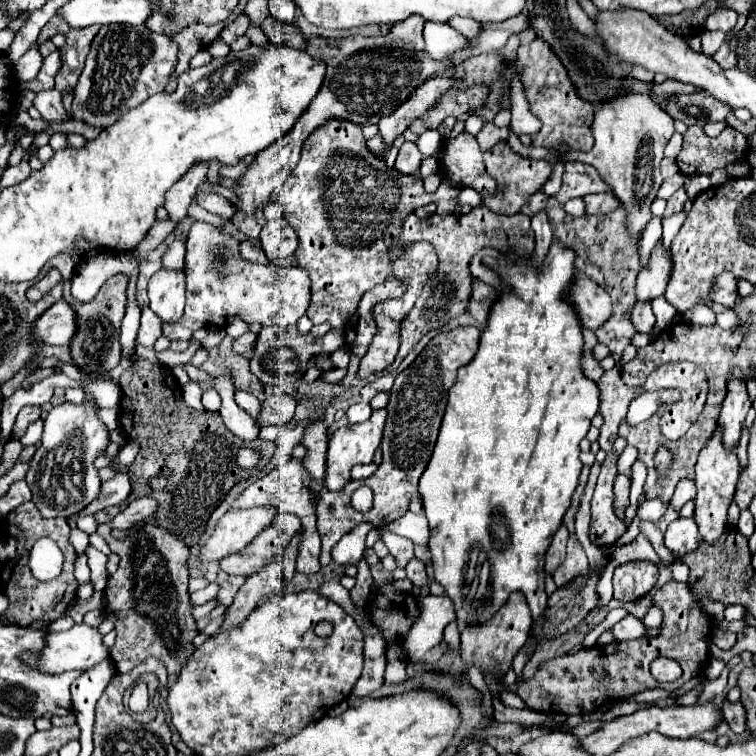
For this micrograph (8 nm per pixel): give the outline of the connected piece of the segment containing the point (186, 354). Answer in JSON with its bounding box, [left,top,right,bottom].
[156,341,199,368]

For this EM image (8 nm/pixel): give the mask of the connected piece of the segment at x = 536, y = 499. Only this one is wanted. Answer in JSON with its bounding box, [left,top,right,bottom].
[418,242,600,626]

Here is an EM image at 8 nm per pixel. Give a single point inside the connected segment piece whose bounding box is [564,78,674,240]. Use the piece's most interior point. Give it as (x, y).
(631, 131)

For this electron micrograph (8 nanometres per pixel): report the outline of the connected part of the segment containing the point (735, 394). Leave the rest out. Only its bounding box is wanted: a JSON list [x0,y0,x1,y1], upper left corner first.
[718,380,750,450]

